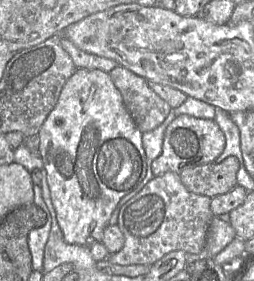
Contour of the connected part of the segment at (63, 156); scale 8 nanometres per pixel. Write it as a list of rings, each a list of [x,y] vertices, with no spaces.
[[[78,68],[65,82],[58,101],[39,132],[39,153],[46,169],[51,200],[64,240],[89,246],[100,242],[104,229],[119,200],[145,176],[146,154],[142,132],[126,109],[121,93],[109,73],[99,69]]]

